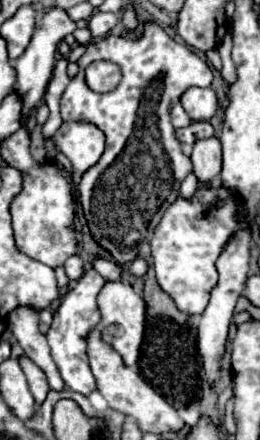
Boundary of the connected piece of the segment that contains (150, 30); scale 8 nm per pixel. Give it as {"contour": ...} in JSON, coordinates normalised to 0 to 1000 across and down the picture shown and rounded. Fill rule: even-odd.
{"contour":[[[596,48],[550,57],[535,89],[419,80],[350,98],[296,148],[304,166],[273,180],[235,225],[235,266],[250,275],[358,280],[404,302],[404,348],[327,389],[296,420],[304,457],[358,543],[442,598],[488,602],[581,548],[619,489],[688,448],[696,411],[742,384],[735,361],[704,352],[673,311],[650,252],[712,202],[742,193],[804,198],[819,166],[758,120],[665,93]],[[381,134],[435,139],[473,161],[458,198],[404,216],[358,211],[327,193],[327,148]]]}

